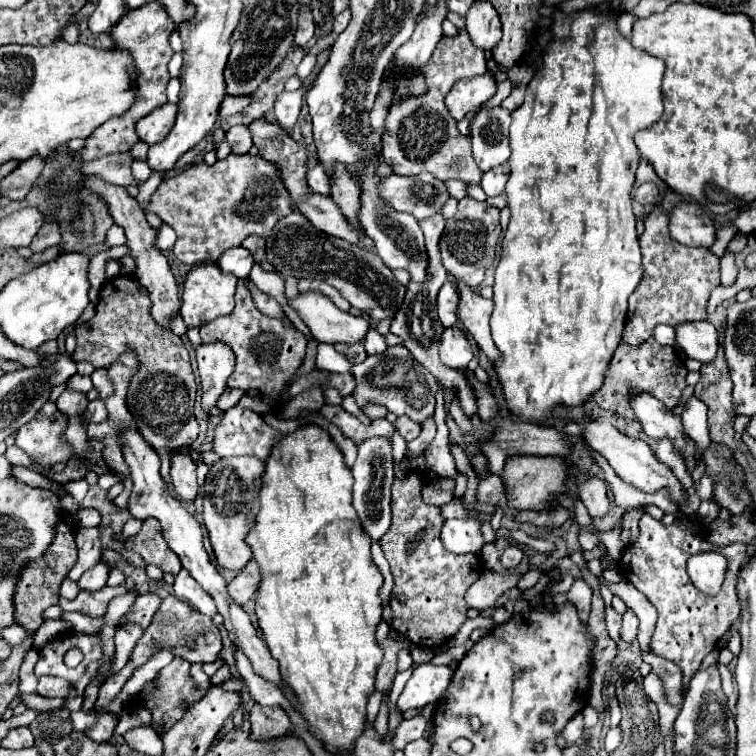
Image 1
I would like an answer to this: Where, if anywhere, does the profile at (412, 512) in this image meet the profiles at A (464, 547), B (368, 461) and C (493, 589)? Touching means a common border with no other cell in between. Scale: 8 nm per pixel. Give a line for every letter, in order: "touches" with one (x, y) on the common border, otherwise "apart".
A: touches (448, 549)
B: touches (390, 509)
C: touches (469, 587)

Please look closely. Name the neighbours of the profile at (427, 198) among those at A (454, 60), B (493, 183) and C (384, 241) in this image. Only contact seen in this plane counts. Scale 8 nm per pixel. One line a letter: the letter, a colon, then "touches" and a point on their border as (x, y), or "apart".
A: touches (419, 174)
B: apart
C: touches (391, 206)

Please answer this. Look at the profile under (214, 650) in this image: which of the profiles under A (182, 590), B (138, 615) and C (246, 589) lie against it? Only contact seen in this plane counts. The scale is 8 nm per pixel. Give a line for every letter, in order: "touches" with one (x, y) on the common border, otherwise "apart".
A: touches (191, 606)
B: touches (154, 615)
C: apart

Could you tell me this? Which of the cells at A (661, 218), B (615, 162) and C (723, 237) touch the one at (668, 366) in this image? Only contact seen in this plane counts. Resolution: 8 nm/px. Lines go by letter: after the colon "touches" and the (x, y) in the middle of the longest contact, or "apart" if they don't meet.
A: touches (634, 345)
B: touches (605, 369)
C: apart

